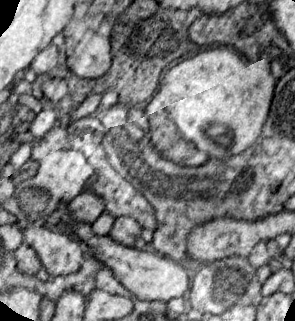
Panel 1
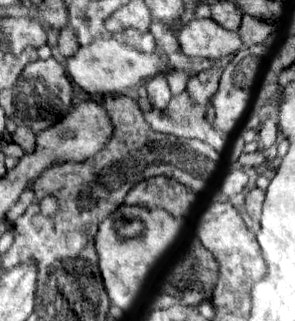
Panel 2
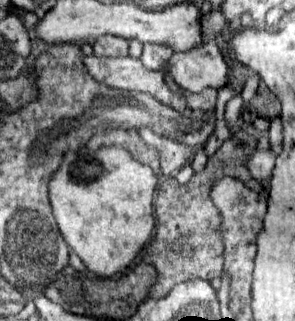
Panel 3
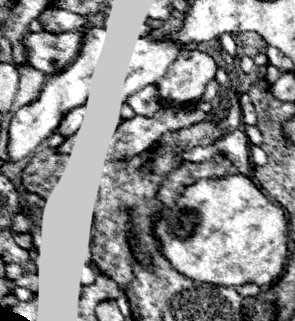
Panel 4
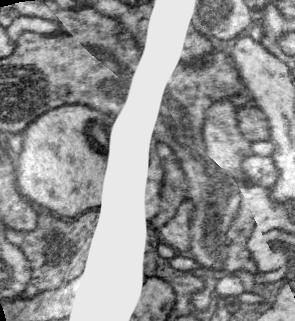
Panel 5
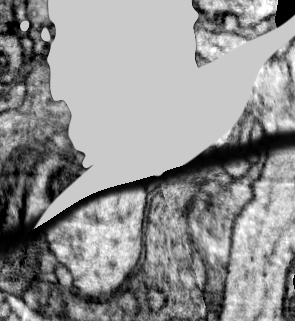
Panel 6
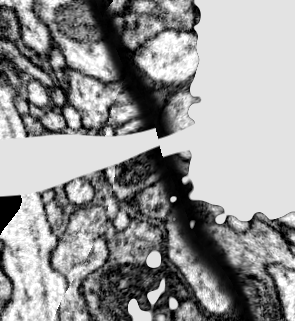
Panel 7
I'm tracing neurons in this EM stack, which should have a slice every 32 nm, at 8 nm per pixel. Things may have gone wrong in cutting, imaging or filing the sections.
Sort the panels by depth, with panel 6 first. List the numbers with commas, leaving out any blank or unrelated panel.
6, 4, 3, 5, 1, 2, 7

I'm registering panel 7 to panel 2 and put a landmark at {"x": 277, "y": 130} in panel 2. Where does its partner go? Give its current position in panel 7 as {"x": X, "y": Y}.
{"x": 29, "y": 92}

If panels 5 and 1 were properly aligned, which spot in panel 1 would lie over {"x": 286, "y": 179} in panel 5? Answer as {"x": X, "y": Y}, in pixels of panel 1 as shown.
{"x": 69, "y": 215}

